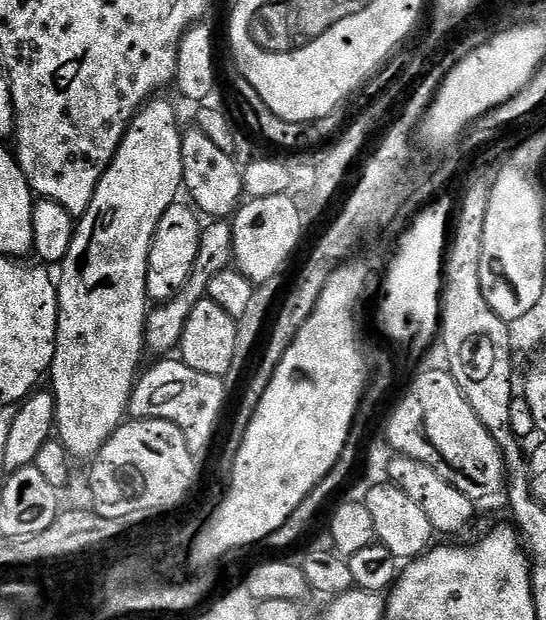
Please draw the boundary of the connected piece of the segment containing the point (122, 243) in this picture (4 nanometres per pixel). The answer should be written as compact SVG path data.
M151 99L142 105L142 109L134 115L134 120L126 128L126 136L120 142L118 153L114 155L114 161L108 166L108 170L102 176L101 182L96 186L96 194L88 206L88 210L77 221L72 246L68 254L62 259L60 271L57 273L56 283L58 286L58 344L54 347L54 360L50 364L48 380L54 383L52 393L57 408L56 436L61 440L63 448L75 461L86 460L98 455L98 451L108 442L108 438L117 430L119 424L127 419L130 406L130 395L134 392L135 383L140 375L142 364L142 352L147 351L146 346L146 317L148 315L148 297L146 294L146 275L150 265L150 247L156 234L156 226L160 226L160 218L164 218L164 210L172 206L179 199L178 191L183 191L182 175L184 174L184 162L182 161L182 134L183 129L178 128L178 116L174 108L166 100Z

